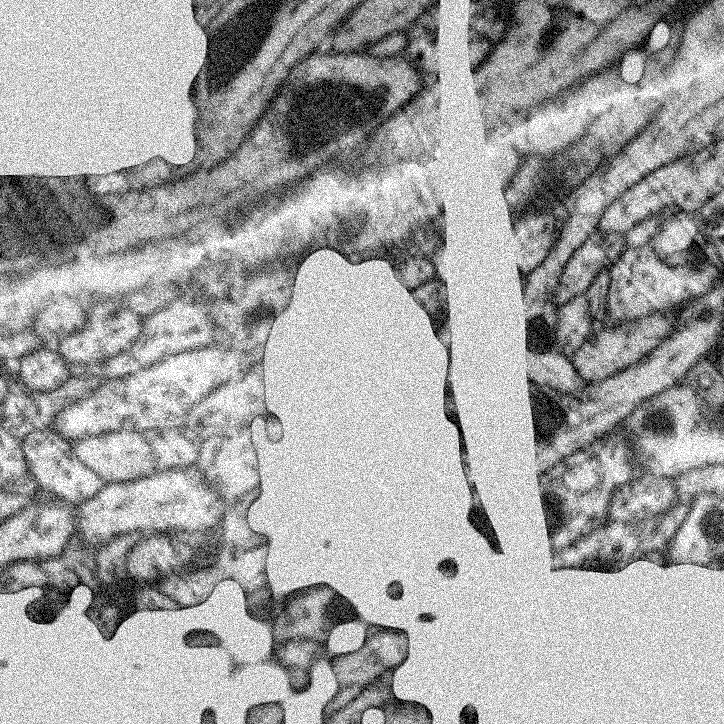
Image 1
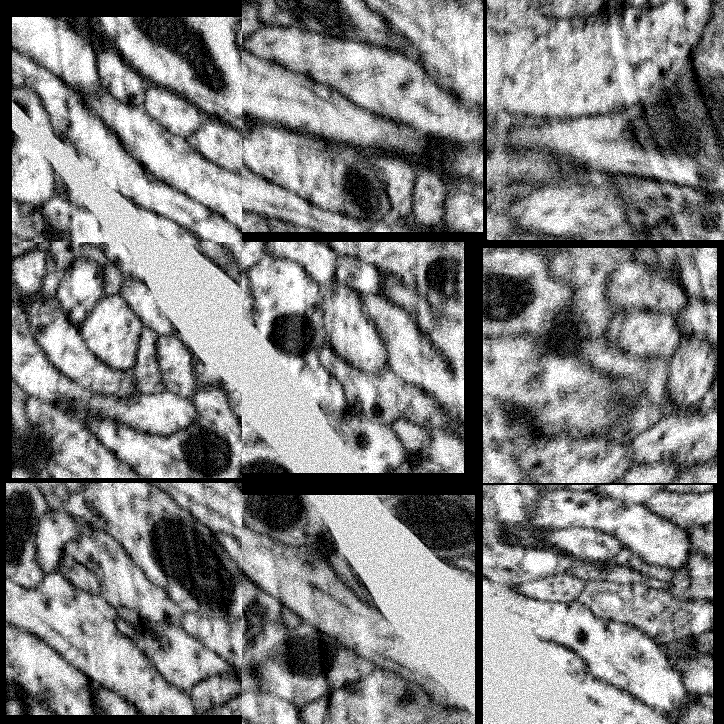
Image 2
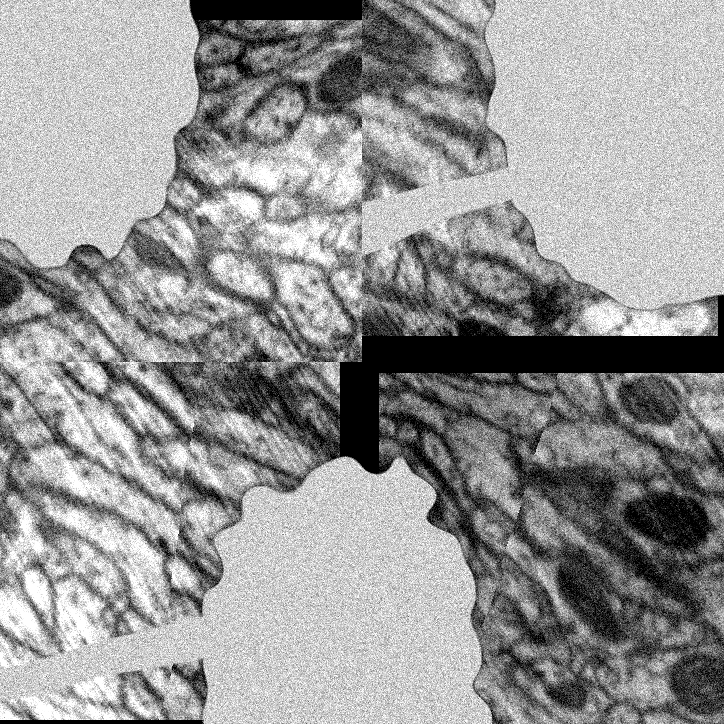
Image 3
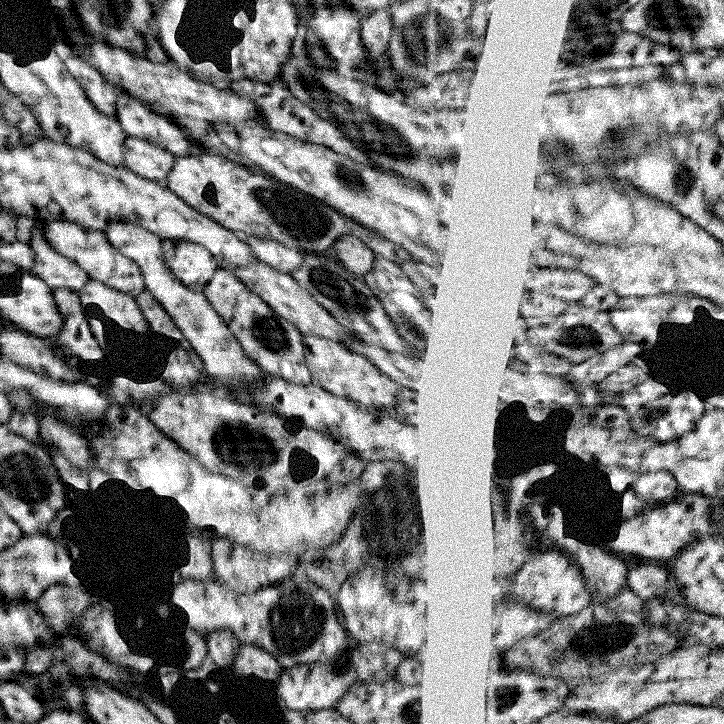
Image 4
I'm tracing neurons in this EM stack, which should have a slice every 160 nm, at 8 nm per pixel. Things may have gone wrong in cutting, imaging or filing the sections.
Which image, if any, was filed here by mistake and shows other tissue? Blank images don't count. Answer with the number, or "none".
none

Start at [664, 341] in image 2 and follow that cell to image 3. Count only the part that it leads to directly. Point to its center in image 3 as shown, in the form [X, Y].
[217, 77]

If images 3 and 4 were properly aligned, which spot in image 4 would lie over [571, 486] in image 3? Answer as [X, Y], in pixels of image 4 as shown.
[192, 426]

